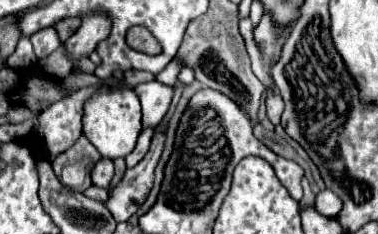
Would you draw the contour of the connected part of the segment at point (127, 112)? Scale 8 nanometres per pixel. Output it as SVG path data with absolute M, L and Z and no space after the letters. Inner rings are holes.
M103 87L85 103L83 109L85 109L83 131L103 157L117 159L117 157L125 157L133 151L135 141L143 129L141 127L139 97L133 93L133 89L107 89L107 87Z

